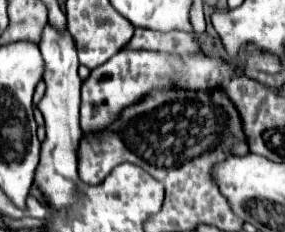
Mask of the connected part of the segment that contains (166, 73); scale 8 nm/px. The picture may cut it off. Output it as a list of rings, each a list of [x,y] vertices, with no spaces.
[[[118,51],[114,59],[94,69],[82,85],[82,109],[80,109],[82,131],[104,129],[118,117],[118,113],[124,107],[136,103],[142,95],[148,95],[156,87],[170,87],[178,83],[180,87],[190,87],[194,91],[210,89],[222,85],[224,79],[228,79],[232,73],[234,69],[228,63],[206,55],[196,55],[190,59],[174,59],[174,55],[154,55],[146,51]]]

